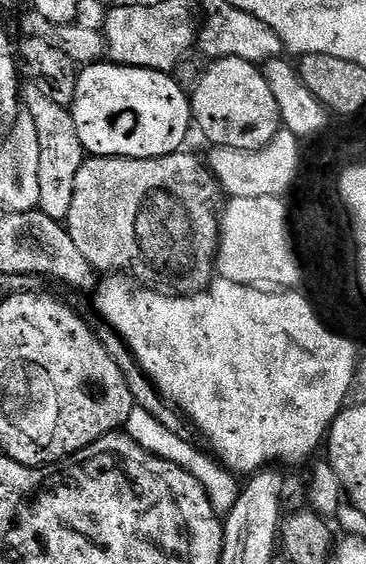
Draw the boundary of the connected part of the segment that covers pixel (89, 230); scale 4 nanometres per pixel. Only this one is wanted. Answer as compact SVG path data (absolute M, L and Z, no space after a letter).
M182 149L174 155L151 157L150 159L128 159L127 157L100 157L86 158L85 164L79 169L75 177L75 197L71 200L71 213L63 221L71 241L83 252L83 257L98 273L132 273L138 280L165 279L169 275L169 283L174 292L192 293L204 291L215 278L215 264L217 262L217 241L221 238L221 212L223 210L223 192L217 178L209 171L209 164L204 158L197 155L188 155L188 150Z

